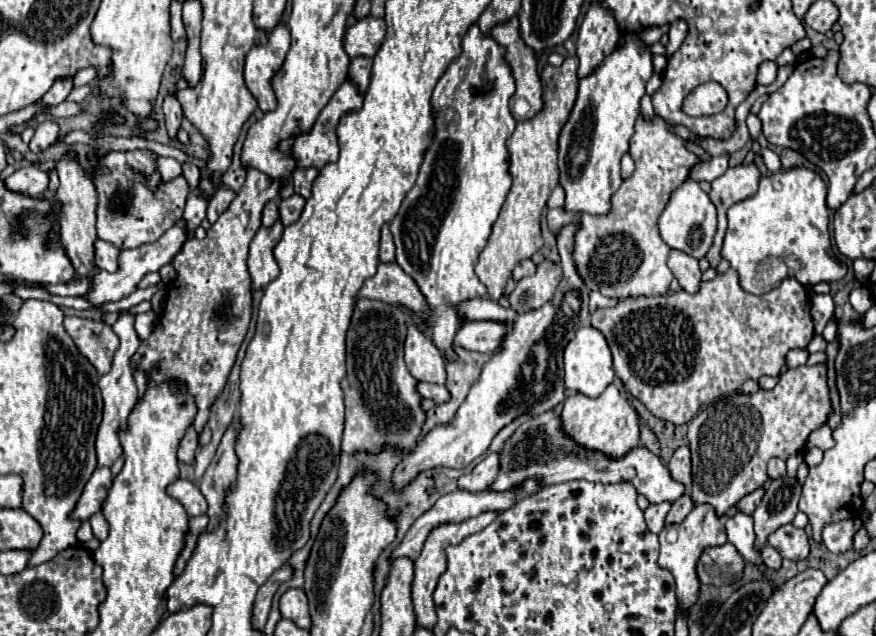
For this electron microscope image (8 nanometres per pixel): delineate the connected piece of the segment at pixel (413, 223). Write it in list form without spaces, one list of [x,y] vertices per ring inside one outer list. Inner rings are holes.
[[[473,25],[463,37],[461,55],[447,67],[445,75],[439,79],[433,91],[433,109],[437,111],[437,135],[425,153],[419,169],[417,183],[403,199],[403,205],[395,219],[391,221],[391,233],[397,247],[397,265],[415,279],[421,293],[429,301],[429,315],[425,315],[425,325],[421,331],[429,331],[433,343],[445,351],[447,359],[455,359],[453,335],[463,325],[453,305],[465,299],[485,297],[487,289],[475,275],[475,261],[479,249],[485,247],[497,213],[505,201],[511,187],[511,177],[507,173],[507,147],[505,141],[515,131],[515,119],[509,111],[509,99],[515,93],[515,79],[505,61],[505,49],[489,35],[483,35],[477,25]],[[471,87],[491,87],[487,95],[475,97]]]

